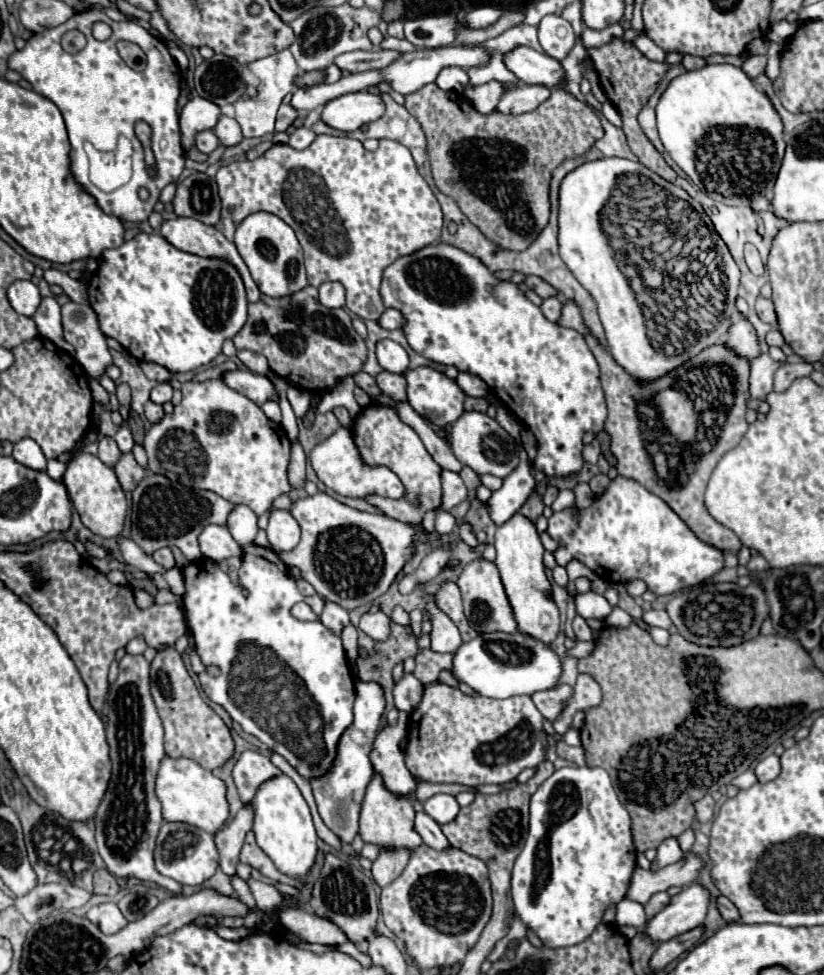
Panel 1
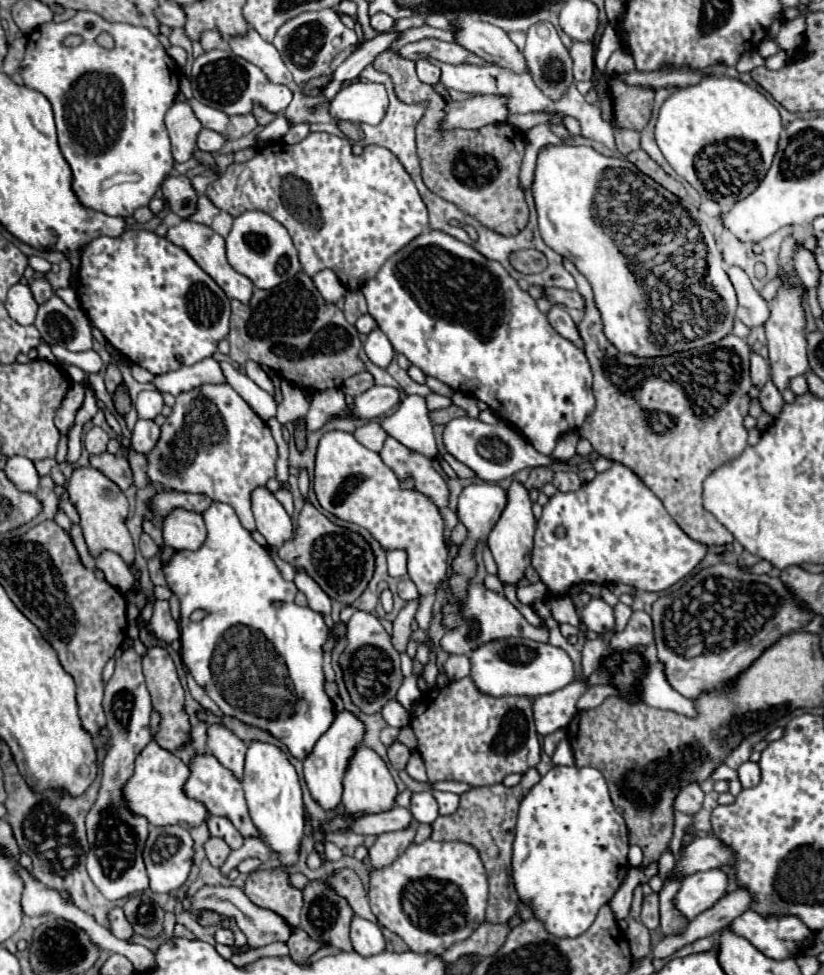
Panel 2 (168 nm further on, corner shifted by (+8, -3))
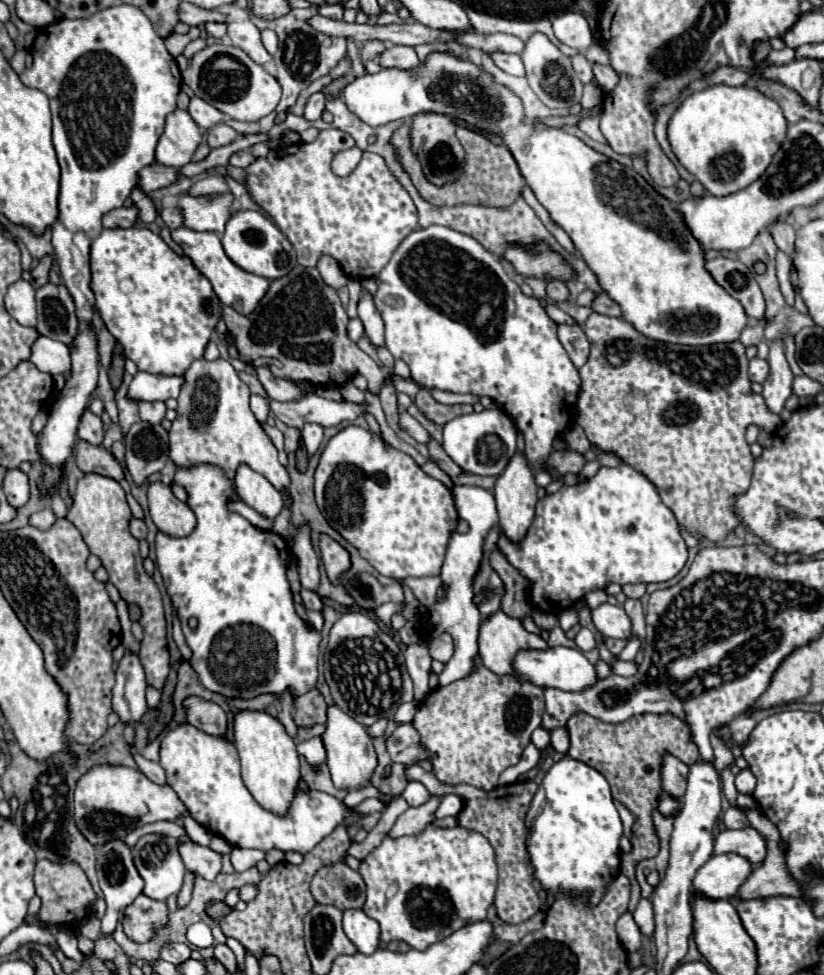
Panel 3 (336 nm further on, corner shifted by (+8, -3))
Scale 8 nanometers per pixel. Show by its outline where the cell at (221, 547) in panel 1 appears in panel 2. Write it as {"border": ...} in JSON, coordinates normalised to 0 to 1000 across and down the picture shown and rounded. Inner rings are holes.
{"border":[[[211,521],[197,533],[199,558],[211,564],[240,564],[250,554],[250,539],[240,525]]]}

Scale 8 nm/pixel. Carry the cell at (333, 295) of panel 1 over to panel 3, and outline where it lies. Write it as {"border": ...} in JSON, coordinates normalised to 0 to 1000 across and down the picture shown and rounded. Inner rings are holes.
{"border":[[[391,263],[391,267],[386,269],[383,275],[386,275],[391,287],[393,287],[400,295],[410,297],[410,295],[415,295],[415,293],[422,291],[422,285],[415,283],[415,277],[410,275],[410,269],[408,269],[405,265],[400,265],[400,263]]]}

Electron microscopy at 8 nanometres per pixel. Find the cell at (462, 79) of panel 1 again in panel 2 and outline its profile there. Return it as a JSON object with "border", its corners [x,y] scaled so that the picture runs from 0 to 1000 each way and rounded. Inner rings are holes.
{"border":[[[507,62],[505,64],[505,76],[515,86],[529,86],[534,72],[527,66],[522,66],[519,62]]]}

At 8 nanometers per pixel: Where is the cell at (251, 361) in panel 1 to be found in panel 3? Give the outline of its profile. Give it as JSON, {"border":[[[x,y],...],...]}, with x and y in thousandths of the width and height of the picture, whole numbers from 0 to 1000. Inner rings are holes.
{"border":[[[311,375],[311,386],[316,390],[316,394],[320,396],[323,404],[330,408],[330,410],[337,410],[337,412],[350,412],[350,410],[362,410],[364,408],[364,398],[357,394],[357,392],[350,392],[345,388],[337,388],[328,382],[325,375]]]}

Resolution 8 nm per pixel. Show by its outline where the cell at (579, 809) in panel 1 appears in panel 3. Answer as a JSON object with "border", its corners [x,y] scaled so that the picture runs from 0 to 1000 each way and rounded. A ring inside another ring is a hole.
{"border":[[[692,775],[675,782],[660,796],[653,812],[648,814],[643,829],[638,833],[638,874],[643,878],[643,888],[648,892],[648,901],[655,905],[658,913],[677,919],[687,917],[692,923],[701,919],[711,931],[721,931],[738,913],[738,907],[752,894],[752,859],[755,859],[755,843],[752,835],[743,823],[740,806],[735,798],[716,788],[709,782],[701,782]]]}

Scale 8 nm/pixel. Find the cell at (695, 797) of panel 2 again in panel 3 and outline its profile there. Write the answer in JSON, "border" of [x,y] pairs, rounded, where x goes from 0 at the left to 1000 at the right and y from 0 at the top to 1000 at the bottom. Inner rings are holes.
{"border":[[[808,773],[806,786],[803,786],[803,808],[811,816],[818,821],[825,821],[833,812],[833,798],[835,798],[835,786],[828,784],[823,777]]]}

